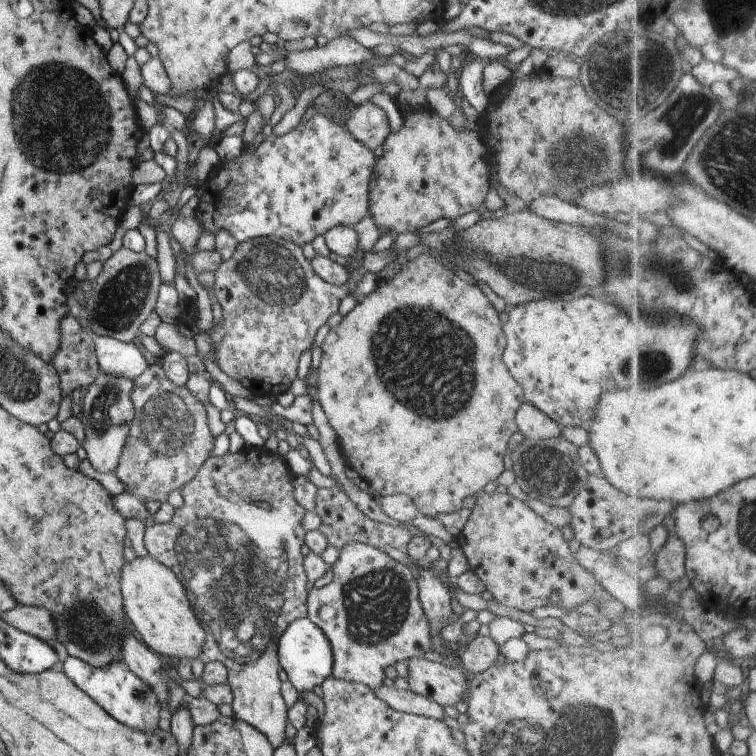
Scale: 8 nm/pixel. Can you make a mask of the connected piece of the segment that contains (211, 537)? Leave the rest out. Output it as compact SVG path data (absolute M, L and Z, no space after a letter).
M245 445L241 450L234 453L227 450L222 456L207 457L206 462L202 464L197 474L180 488L180 495L184 499L184 503L174 510L172 519L168 523L145 527L143 533L144 548L147 550L147 554L166 565L173 575L175 575L181 587L186 592L191 610L204 628L206 635L204 636L202 652L199 656L201 662L217 661L226 668L226 680L232 692L230 705L233 716L262 732L274 750L284 740L283 732L285 730L286 720L285 704L283 703L283 699L281 699L281 695L279 695L280 681L277 677L279 676L277 672L279 672L280 666L276 653L276 640L280 633L284 631L284 628L288 624L291 624L292 620L306 616L305 599L307 592L307 588L305 588L307 586L306 574L302 565L302 556L299 553L301 545L304 544L304 534L306 532L299 525L299 520L301 520L302 516L305 516L306 510L293 499L293 495L291 494L293 490L293 486L291 485L293 476L287 470L287 466L285 466L281 455L282 453L278 451L271 453L263 448Z

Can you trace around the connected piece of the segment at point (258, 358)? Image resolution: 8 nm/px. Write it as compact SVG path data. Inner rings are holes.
M276 236L241 241L230 258L221 261L210 284L223 317L221 328L212 326L207 330L214 346L215 363L221 372L255 396L276 396L289 389L296 377L301 353L311 347L315 332L338 310L341 299L347 294L343 286L329 284L315 274L310 262L303 257L301 247Z

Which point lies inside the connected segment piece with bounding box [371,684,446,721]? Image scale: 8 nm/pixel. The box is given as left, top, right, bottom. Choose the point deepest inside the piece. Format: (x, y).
(402, 700)

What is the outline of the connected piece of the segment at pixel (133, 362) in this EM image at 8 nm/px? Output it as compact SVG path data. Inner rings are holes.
M99 335L93 336L93 339L95 358L99 371L103 374L132 381L148 366L139 353L139 348L132 342L124 343Z

